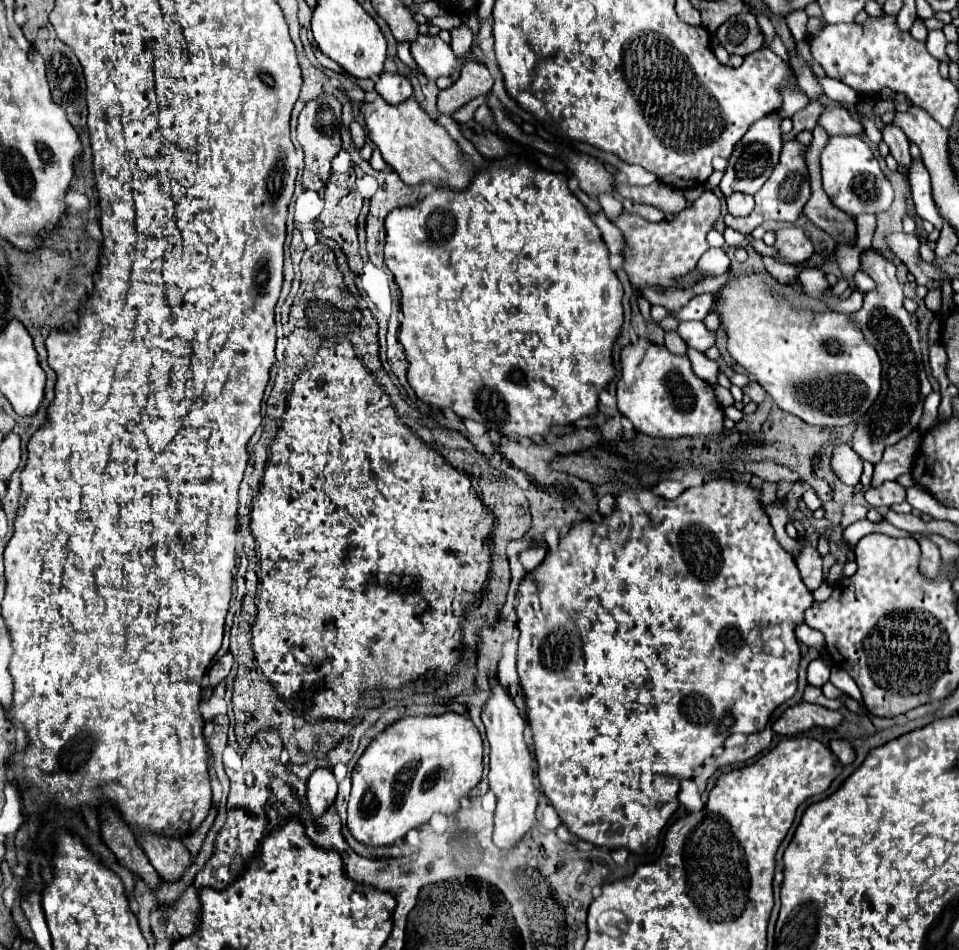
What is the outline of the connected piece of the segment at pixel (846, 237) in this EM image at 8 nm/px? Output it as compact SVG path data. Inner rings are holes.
M817 126L813 130L813 142L807 150L807 168L809 168L809 180L811 180L811 198L805 204L805 216L819 226L821 230L825 230L837 244L849 244L855 246L857 244L857 230L855 224L851 220L851 216L847 216L845 212L841 212L839 208L831 206L831 200L827 198L827 194L823 194L821 190L821 178L819 178L819 146L827 144L827 134L823 132L821 126Z

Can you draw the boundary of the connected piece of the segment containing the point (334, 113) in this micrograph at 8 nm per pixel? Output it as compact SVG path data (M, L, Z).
M323 94L319 98L313 98L305 104L305 108L299 114L299 124L297 124L297 140L303 146L305 152L305 172L303 172L303 186L307 190L321 190L329 176L331 176L331 160L339 154L341 150L341 102L331 96Z

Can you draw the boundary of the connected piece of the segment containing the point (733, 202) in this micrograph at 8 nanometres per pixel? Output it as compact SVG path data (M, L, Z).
M735 192L727 198L727 208L729 208L731 216L749 216L755 208L755 200L749 194Z

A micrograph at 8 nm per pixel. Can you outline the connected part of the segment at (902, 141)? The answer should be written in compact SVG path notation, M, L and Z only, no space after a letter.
M887 124L887 126L883 128L883 140L885 140L885 144L889 146L889 152L891 152L891 156L897 160L897 164L909 168L909 166L911 166L909 140L907 140L907 136L903 134L903 130Z

